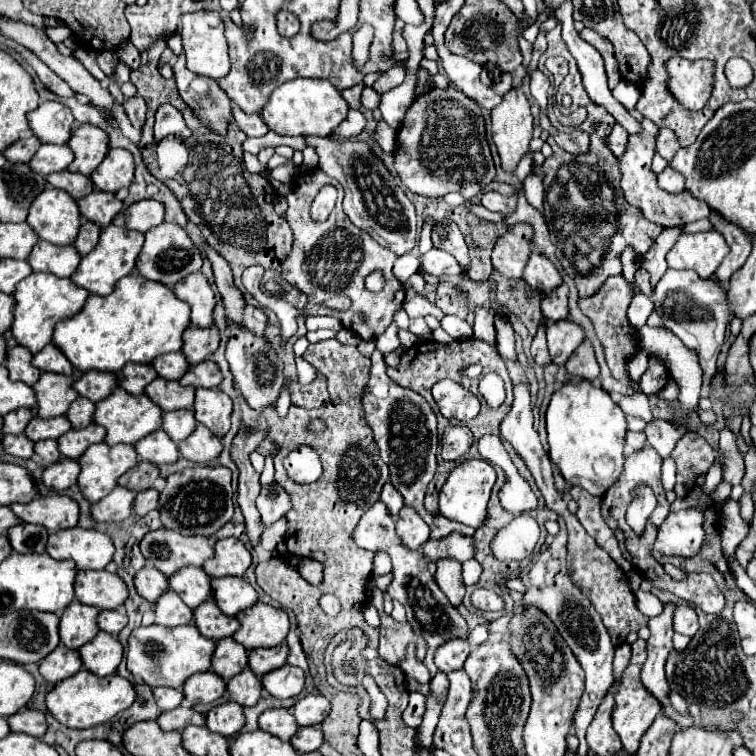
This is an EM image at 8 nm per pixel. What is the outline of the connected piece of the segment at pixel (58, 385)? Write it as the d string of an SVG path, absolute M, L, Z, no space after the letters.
M78 369L72 375L42 373L38 383L32 385L32 389L38 395L38 415L44 419L66 415L70 403L78 397L78 393L72 387L74 379L78 377L82 377Z

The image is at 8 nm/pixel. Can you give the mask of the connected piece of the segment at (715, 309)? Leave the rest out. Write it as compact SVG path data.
M668 269L654 289L654 303L664 327L668 327L688 349L694 349L700 357L704 385L708 385L708 379L716 369L716 359L724 343L726 327L734 319L730 315L730 307L726 307L726 291L716 279L700 279L696 271Z

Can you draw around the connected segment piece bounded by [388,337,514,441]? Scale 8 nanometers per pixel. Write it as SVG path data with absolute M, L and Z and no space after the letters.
M472 337L472 339L462 339L462 341L452 341L452 343L420 341L420 343L416 343L414 347L410 347L410 349L404 351L404 355L402 355L398 367L388 367L388 375L390 375L396 383L400 383L402 387L414 389L414 391L418 391L422 397L426 397L426 401L428 401L438 419L439 441L444 434L444 429L450 425L450 421L441 415L437 405L434 404L431 393L432 385L438 383L440 379L446 379L446 377L448 377L448 379L454 379L456 383L462 383L460 369L462 369L464 365L468 365L468 363L480 363L480 365L484 367L482 373L496 371L496 373L506 381L506 393L508 393L508 397L506 397L502 409L510 409L510 403L512 403L512 389L514 389L514 387L512 387L512 381L510 381L510 377L508 377L508 369L506 369L506 365L504 365L504 361L502 361L502 357L500 357L500 353L498 353L496 347L486 345L486 343L482 343L482 341L474 339L474 337Z

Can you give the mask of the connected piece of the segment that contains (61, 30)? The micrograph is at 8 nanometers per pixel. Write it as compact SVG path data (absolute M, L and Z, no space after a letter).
M59 25L55 28L46 27L45 33L54 43L62 42L72 36L70 29L63 25Z

